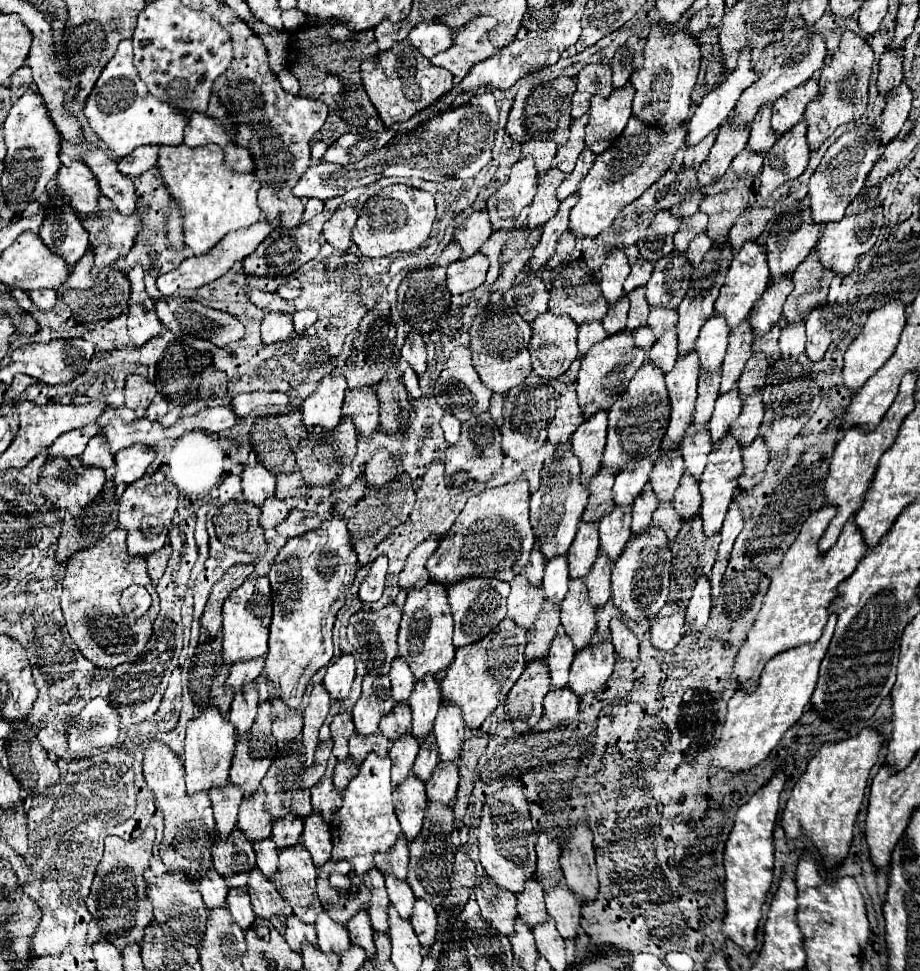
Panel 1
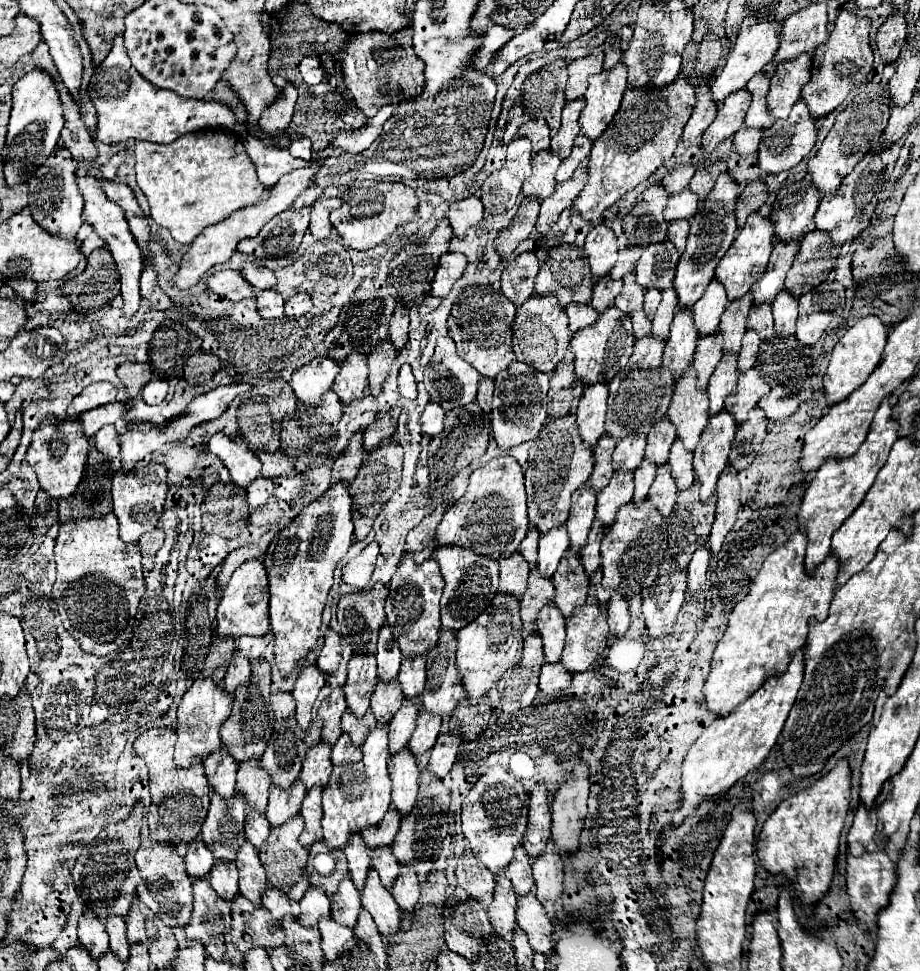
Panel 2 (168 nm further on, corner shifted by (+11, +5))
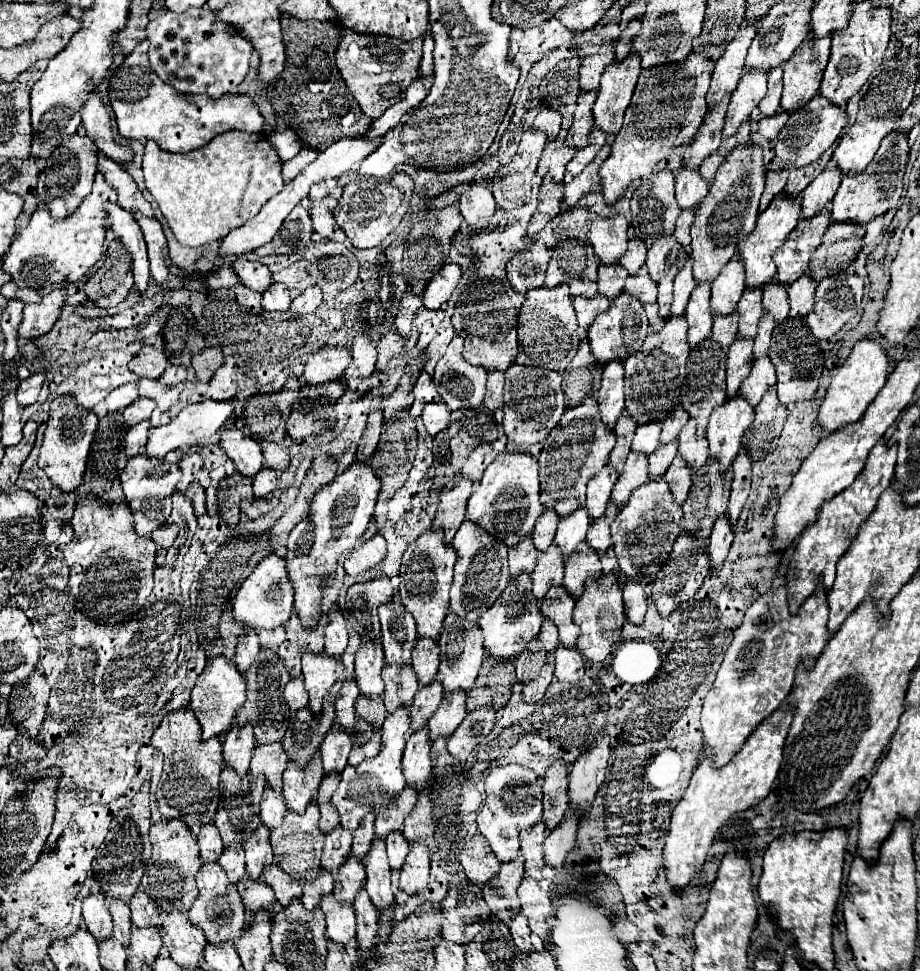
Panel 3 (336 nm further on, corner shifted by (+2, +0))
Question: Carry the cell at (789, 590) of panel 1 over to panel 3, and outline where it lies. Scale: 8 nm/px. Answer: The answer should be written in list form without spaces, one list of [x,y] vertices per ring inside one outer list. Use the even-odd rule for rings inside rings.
[[[817,588],[817,592],[801,604],[795,616],[789,614],[787,600],[779,602],[775,592],[765,592],[749,606],[703,704],[701,726],[705,748],[709,750],[707,754],[713,756],[715,766],[727,764],[735,752],[741,750],[743,742],[759,726],[759,722],[781,706],[793,688],[799,662],[807,668],[813,666],[813,660],[821,654],[831,636],[827,618],[829,604],[825,588]]]

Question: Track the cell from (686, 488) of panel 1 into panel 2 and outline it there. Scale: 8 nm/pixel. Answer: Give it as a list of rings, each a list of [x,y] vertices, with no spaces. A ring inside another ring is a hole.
[[[680,439],[674,441],[672,449],[670,449],[670,469],[672,469],[672,477],[678,485],[680,491],[688,489],[694,481],[694,469],[692,469],[692,451],[684,449],[684,445],[680,443]]]

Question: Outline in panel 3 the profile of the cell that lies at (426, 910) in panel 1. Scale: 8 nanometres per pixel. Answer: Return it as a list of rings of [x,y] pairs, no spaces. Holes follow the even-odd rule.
[[[413,844],[401,868],[399,890],[405,890],[407,894],[419,894],[421,890],[425,890],[427,880],[429,880],[429,850],[423,844]]]

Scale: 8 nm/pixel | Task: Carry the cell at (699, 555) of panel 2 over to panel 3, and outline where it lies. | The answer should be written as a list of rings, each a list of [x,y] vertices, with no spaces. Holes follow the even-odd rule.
[[[721,516],[721,518],[717,518],[717,522],[713,526],[713,532],[709,536],[709,548],[707,548],[713,570],[719,570],[723,566],[723,560],[727,558],[731,542],[733,542],[733,530],[729,526],[727,516]]]

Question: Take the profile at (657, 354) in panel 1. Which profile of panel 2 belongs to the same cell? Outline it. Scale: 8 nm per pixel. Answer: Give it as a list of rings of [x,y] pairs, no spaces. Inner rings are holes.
[[[668,285],[668,287],[662,291],[662,301],[660,301],[658,311],[656,311],[654,319],[652,319],[652,335],[668,337],[676,307],[678,307],[678,305],[676,305],[676,289],[674,289],[674,285]]]

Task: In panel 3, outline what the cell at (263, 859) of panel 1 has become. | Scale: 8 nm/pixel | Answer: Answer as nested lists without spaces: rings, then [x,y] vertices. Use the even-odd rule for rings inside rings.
[[[265,788],[263,792],[263,798],[261,798],[261,812],[259,812],[259,818],[261,818],[261,824],[273,832],[273,828],[277,828],[285,816],[287,808],[285,808],[285,800],[281,794],[275,794],[271,788]]]

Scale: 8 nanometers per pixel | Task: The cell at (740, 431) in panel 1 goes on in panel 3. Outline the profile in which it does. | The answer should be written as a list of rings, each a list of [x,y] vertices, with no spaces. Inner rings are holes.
[[[761,356],[753,362],[751,374],[743,380],[741,388],[739,388],[739,396],[745,398],[751,406],[757,406],[763,398],[763,394],[767,390],[771,390],[775,386],[777,378],[775,378],[775,368],[769,360],[769,356]]]

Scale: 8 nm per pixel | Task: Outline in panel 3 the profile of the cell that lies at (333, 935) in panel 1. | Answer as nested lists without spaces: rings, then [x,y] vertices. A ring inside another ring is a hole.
[[[321,872],[319,878],[315,882],[307,882],[303,886],[303,906],[313,912],[315,908],[321,906],[321,898],[325,896],[331,896],[333,894],[333,874],[329,872]]]

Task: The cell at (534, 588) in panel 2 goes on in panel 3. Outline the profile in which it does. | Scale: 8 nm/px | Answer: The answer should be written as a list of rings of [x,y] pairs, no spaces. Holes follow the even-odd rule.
[[[551,546],[547,552],[541,552],[537,558],[535,572],[531,574],[533,580],[533,596],[537,600],[545,598],[547,590],[553,586],[561,586],[563,580],[563,554],[557,546]]]

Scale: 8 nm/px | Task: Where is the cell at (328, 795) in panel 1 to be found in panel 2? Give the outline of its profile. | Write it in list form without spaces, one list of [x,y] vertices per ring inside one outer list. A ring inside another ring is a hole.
[[[324,741],[308,749],[304,765],[302,765],[302,773],[300,773],[300,779],[304,781],[306,787],[312,787],[316,783],[322,783],[322,785],[328,783],[328,777],[332,773],[330,753],[332,753],[332,745]]]

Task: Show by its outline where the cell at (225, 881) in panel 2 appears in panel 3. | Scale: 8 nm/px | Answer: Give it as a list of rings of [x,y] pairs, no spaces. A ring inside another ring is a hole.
[[[231,844],[223,850],[221,858],[219,858],[221,868],[225,870],[225,874],[229,876],[229,882],[237,884],[241,880],[241,876],[245,874],[245,854],[243,854],[243,846],[241,844]]]

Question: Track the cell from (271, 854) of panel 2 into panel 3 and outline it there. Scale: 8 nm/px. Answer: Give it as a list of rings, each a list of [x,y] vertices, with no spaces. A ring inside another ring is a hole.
[[[313,800],[305,814],[295,814],[291,810],[287,810],[281,826],[277,830],[271,832],[271,846],[275,852],[275,866],[281,866],[281,870],[285,870],[291,878],[295,878],[299,884],[305,882],[313,882],[317,880],[317,874],[321,870],[321,848],[323,848],[323,834],[319,832],[319,810],[317,810],[317,802]]]

